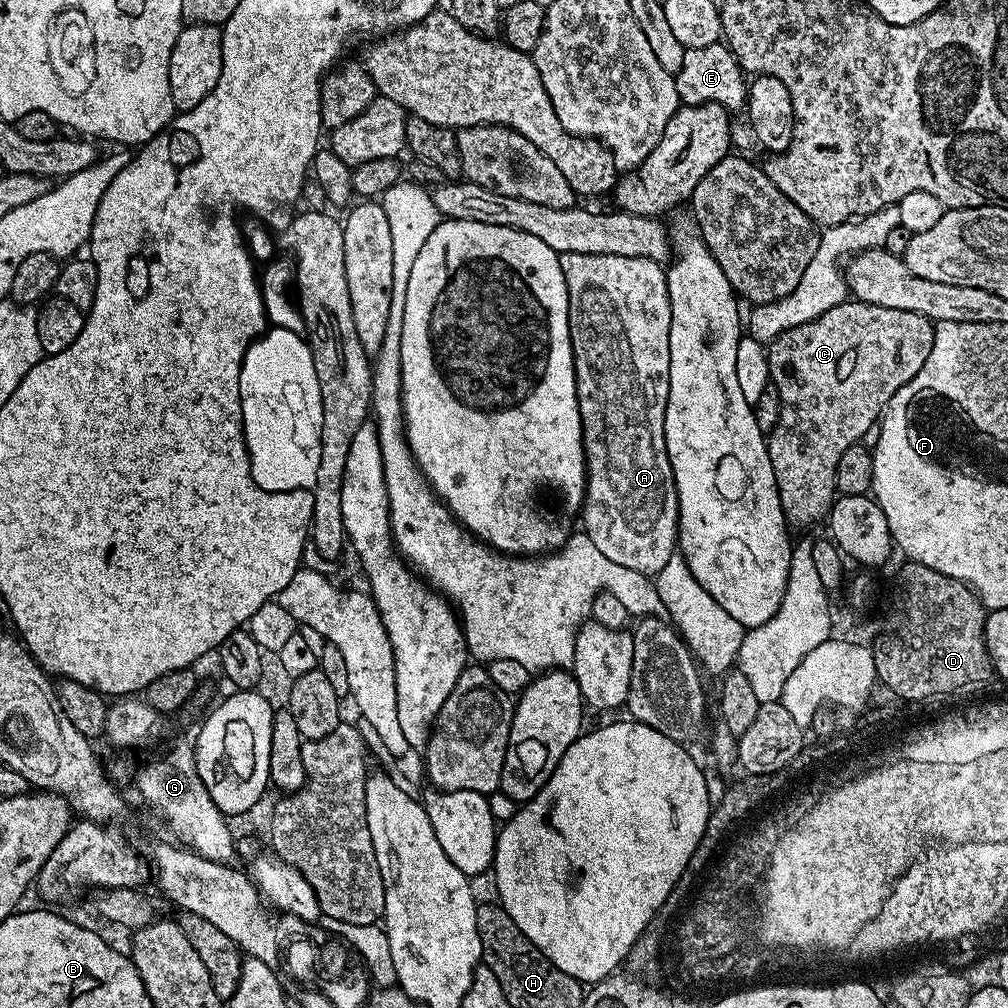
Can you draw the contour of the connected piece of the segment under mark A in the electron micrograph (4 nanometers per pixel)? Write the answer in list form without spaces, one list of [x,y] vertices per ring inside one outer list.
[[[563,252],[559,257],[568,290],[570,342],[574,354],[578,410],[582,418],[582,438],[584,439],[586,483],[582,531],[590,538],[590,542],[594,542],[594,546],[598,546],[598,550],[602,550],[602,554],[606,554],[606,558],[610,558],[610,562],[618,562],[618,566],[626,566],[629,570],[638,570],[642,574],[655,577],[656,573],[662,570],[662,566],[666,566],[666,562],[670,562],[670,558],[677,555],[680,534],[678,494],[664,437],[666,402],[670,394],[670,322],[672,321],[668,278],[661,264],[646,258],[622,258],[614,254],[570,254],[569,252]]]

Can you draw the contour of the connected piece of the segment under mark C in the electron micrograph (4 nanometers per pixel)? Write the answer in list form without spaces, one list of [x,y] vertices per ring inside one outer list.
[[[849,298],[844,303],[826,310],[826,314],[822,314],[802,326],[794,326],[790,330],[786,330],[778,339],[767,345],[768,365],[772,375],[770,382],[780,395],[780,417],[776,427],[767,433],[766,439],[768,441],[768,453],[770,454],[770,466],[774,466],[774,478],[778,486],[784,518],[789,525],[816,524],[819,520],[821,523],[831,512],[832,505],[838,499],[836,490],[838,458],[842,458],[842,454],[846,454],[846,450],[850,450],[850,446],[861,443],[865,439],[864,435],[871,428],[873,431],[877,427],[878,421],[884,415],[884,409],[887,408],[890,402],[890,398],[894,398],[894,394],[898,394],[898,390],[902,390],[902,386],[906,386],[906,382],[910,382],[910,378],[914,378],[914,374],[918,374],[918,370],[922,370],[926,358],[930,358],[930,350],[934,346],[935,333],[936,324],[926,319],[922,314],[914,314],[910,310],[890,310],[886,306],[874,306],[855,298]]]

